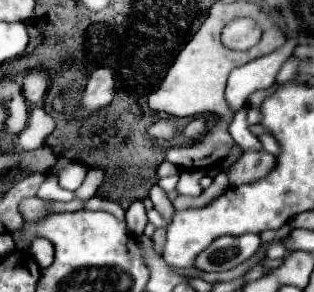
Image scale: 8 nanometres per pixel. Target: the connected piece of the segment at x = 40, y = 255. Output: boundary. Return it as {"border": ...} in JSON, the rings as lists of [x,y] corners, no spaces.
{"border":[[[33,238],[31,254],[39,264],[39,268],[45,268],[53,262],[53,244],[47,238]]]}

